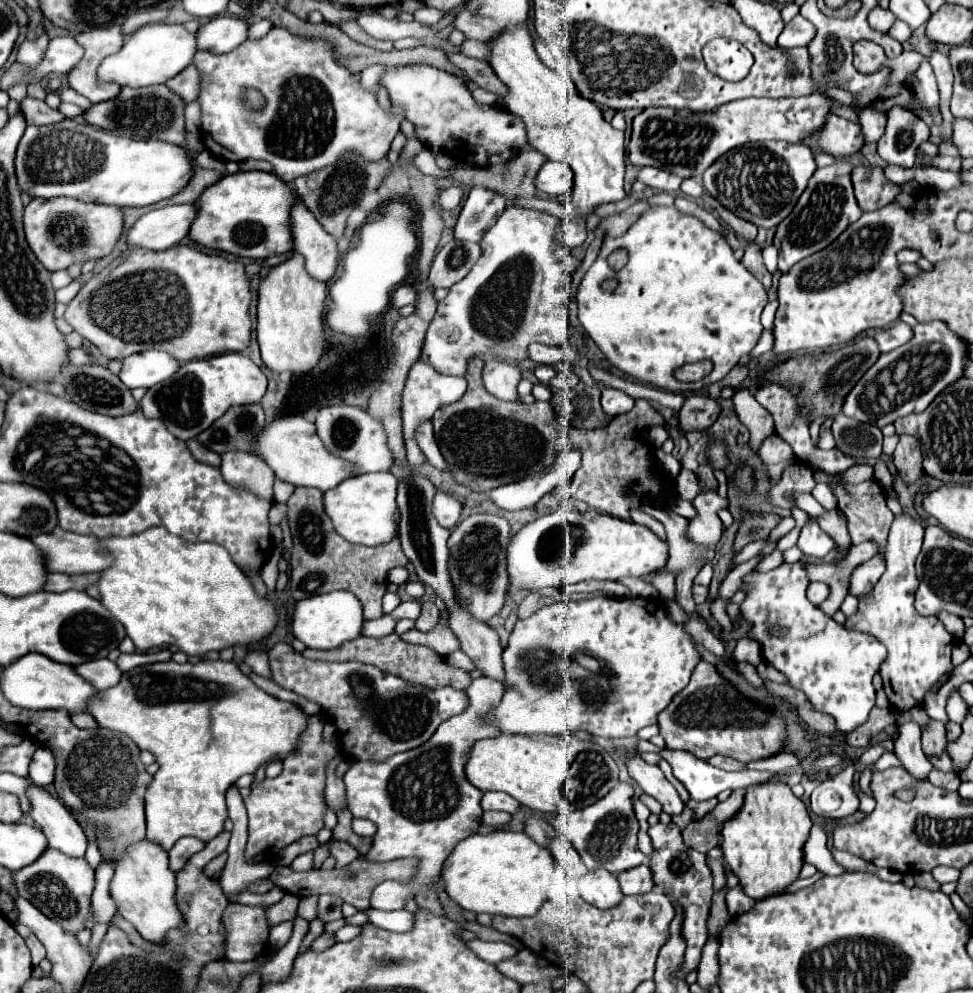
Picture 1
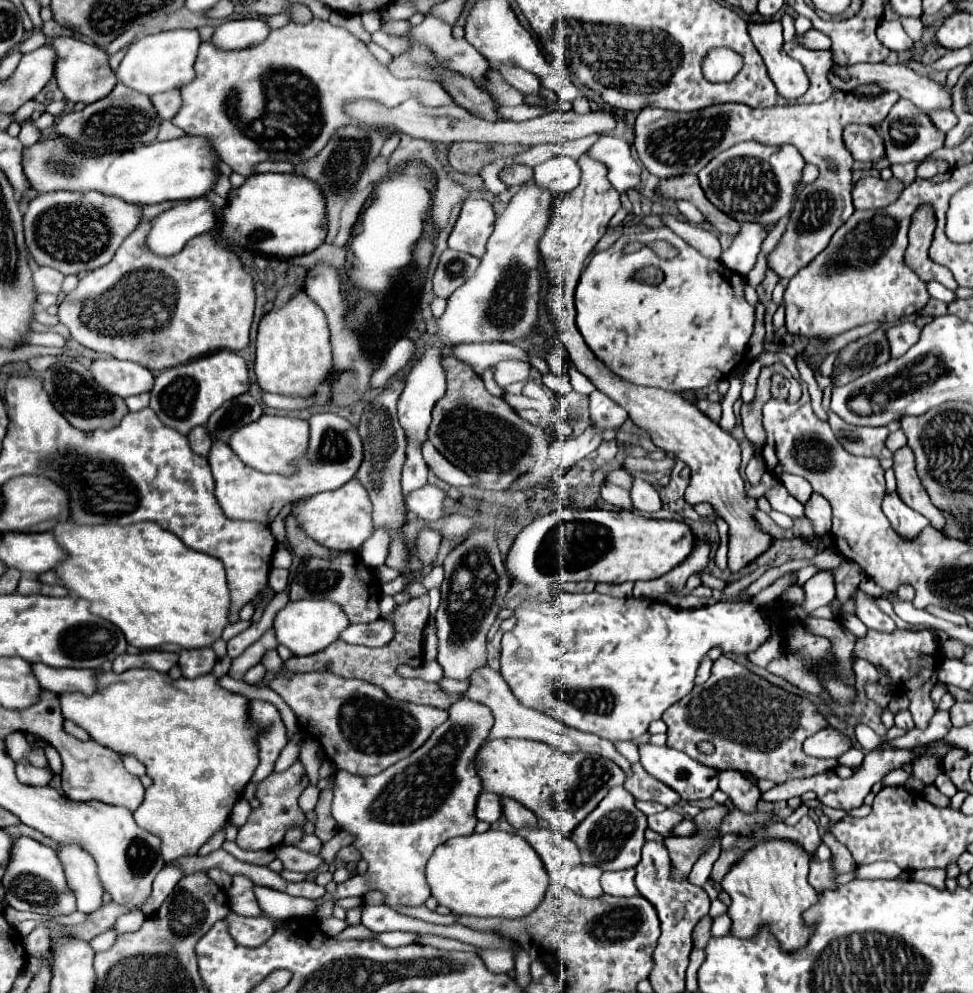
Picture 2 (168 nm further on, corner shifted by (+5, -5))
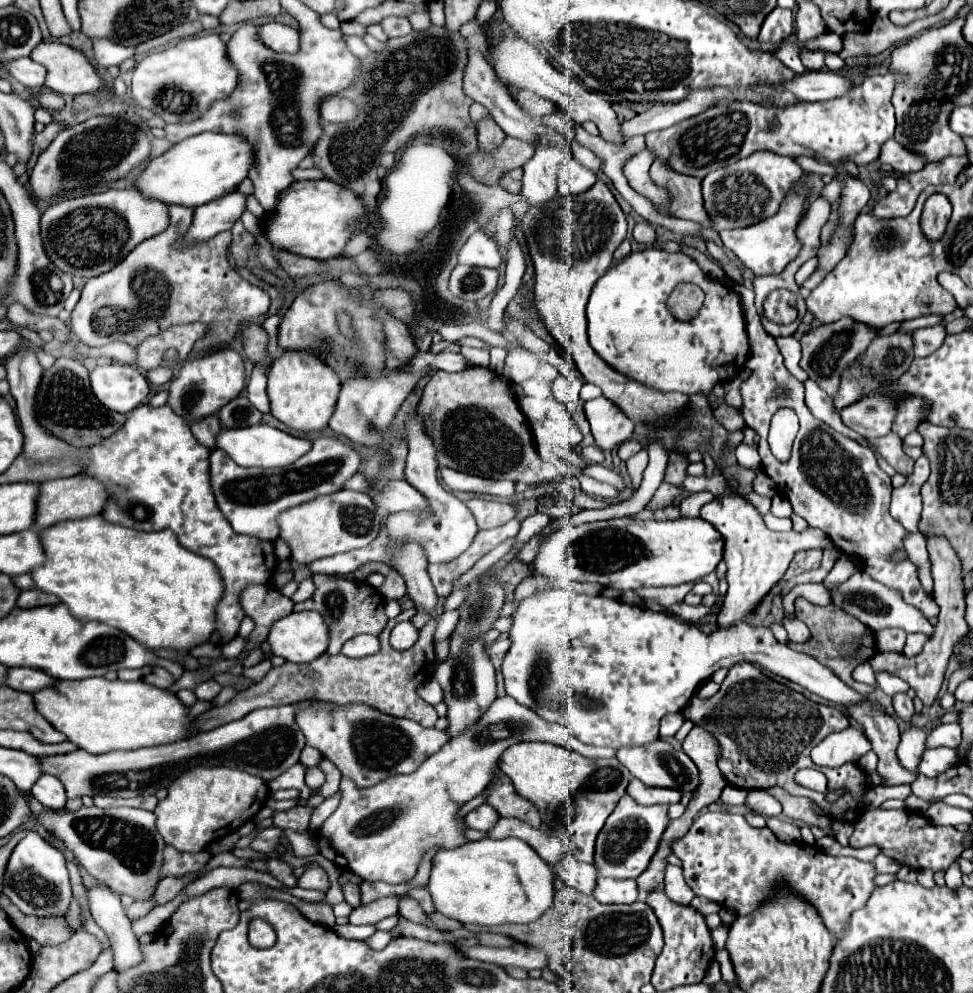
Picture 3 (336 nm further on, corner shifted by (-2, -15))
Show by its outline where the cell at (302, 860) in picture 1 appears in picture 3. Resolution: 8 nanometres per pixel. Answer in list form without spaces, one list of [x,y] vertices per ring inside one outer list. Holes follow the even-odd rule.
[[[310,866],[298,880],[300,880],[298,882],[300,888],[320,890],[320,892],[328,892],[328,888],[330,888],[330,880],[328,880],[326,872],[320,866]]]

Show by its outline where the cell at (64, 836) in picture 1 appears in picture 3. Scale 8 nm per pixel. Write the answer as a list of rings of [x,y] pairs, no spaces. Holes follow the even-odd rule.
[[[106,886],[92,888],[88,892],[90,912],[96,924],[106,932],[112,952],[114,952],[114,970],[124,972],[142,964],[140,942],[132,932],[130,918],[120,902],[120,896],[110,892]]]

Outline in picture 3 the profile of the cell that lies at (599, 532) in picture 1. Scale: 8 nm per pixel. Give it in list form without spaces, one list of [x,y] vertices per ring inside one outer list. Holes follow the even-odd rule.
[[[612,518],[600,522],[588,522],[580,526],[566,526],[550,534],[542,544],[534,560],[534,570],[542,576],[556,580],[580,580],[598,582],[616,590],[636,590],[642,586],[678,586],[686,582],[702,580],[706,574],[714,572],[722,560],[724,540],[722,534],[702,518],[676,518],[676,520],[632,520],[632,518]]]

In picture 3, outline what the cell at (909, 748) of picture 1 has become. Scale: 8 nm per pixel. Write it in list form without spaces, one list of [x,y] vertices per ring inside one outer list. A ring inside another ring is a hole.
[[[904,692],[894,694],[894,696],[892,696],[892,706],[894,706],[894,710],[896,710],[898,718],[910,724],[912,714],[914,714],[914,704],[912,704],[912,698],[910,698],[908,694],[904,694]]]

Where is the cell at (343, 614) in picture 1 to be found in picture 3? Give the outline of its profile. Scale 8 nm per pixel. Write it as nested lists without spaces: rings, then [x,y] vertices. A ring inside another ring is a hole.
[[[292,612],[272,624],[268,644],[274,656],[280,656],[288,662],[312,662],[314,658],[322,656],[328,648],[328,628],[318,612]]]

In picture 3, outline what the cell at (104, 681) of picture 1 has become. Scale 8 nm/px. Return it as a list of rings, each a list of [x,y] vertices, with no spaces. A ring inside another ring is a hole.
[[[8,668],[8,676],[6,676],[6,686],[30,694],[44,686],[52,686],[54,682],[56,680],[52,676],[34,668]]]

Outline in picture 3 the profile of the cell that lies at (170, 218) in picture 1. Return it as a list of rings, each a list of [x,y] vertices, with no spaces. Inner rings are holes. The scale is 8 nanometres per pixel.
[[[236,190],[226,196],[220,196],[218,200],[208,202],[204,206],[198,206],[190,230],[186,232],[184,240],[180,240],[176,244],[176,248],[184,248],[194,242],[204,242],[204,240],[210,240],[212,236],[216,236],[218,232],[230,230],[232,224],[246,210],[246,198],[248,198],[246,194]]]

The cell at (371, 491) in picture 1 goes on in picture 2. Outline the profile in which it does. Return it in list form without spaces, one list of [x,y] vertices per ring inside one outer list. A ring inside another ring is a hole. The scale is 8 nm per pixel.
[[[353,478],[351,482],[347,482],[347,486],[307,498],[295,508],[293,514],[299,526],[305,530],[305,534],[311,536],[315,542],[323,544],[329,550],[351,552],[351,550],[357,550],[375,532],[371,512],[373,512],[373,506],[367,490],[363,490],[363,484],[357,478]]]

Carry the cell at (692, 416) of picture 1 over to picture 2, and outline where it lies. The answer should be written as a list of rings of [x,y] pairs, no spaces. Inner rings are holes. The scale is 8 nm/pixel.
[[[703,400],[703,402],[699,402],[697,406],[699,406],[699,410],[701,410],[703,414],[707,414],[713,422],[719,422],[719,420],[721,420],[721,404],[719,404],[719,402]]]

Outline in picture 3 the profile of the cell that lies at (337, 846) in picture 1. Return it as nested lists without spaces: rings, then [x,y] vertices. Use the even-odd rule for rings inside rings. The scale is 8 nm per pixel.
[[[270,826],[270,828],[264,828],[260,830],[254,840],[250,842],[250,848],[260,852],[260,854],[266,854],[266,852],[274,852],[274,846],[280,844],[282,840],[282,830],[276,828],[276,826]]]

